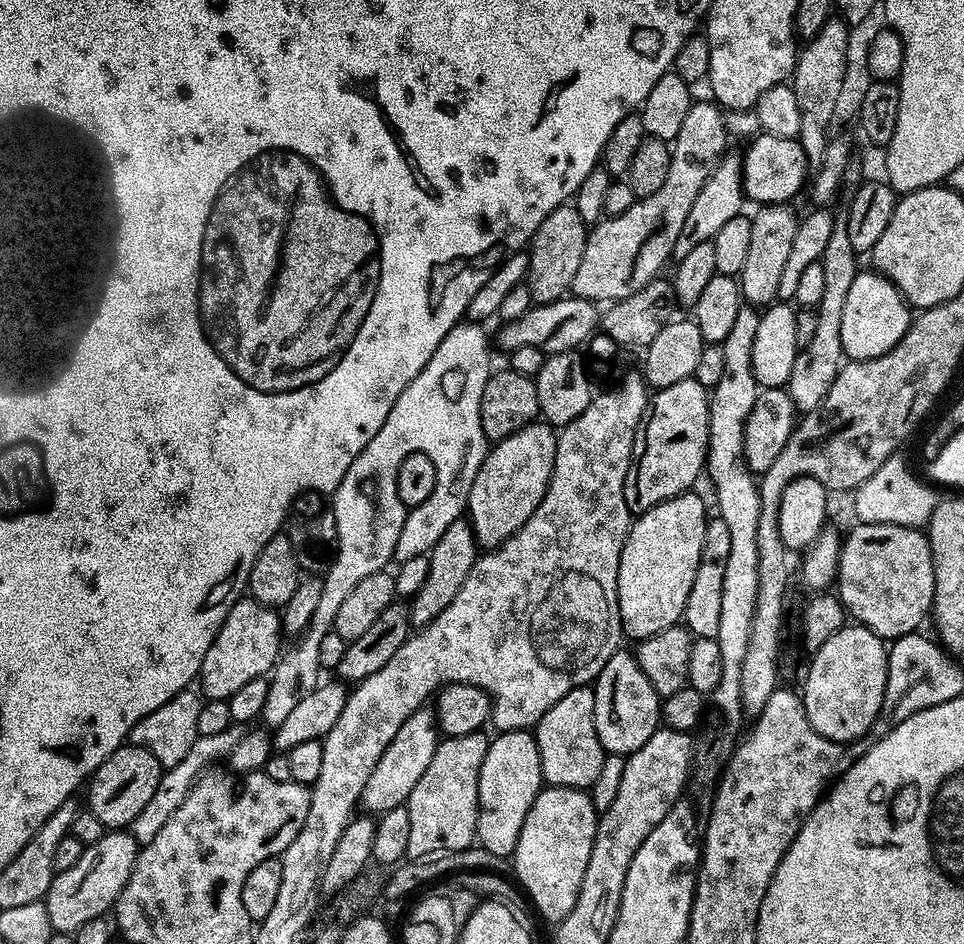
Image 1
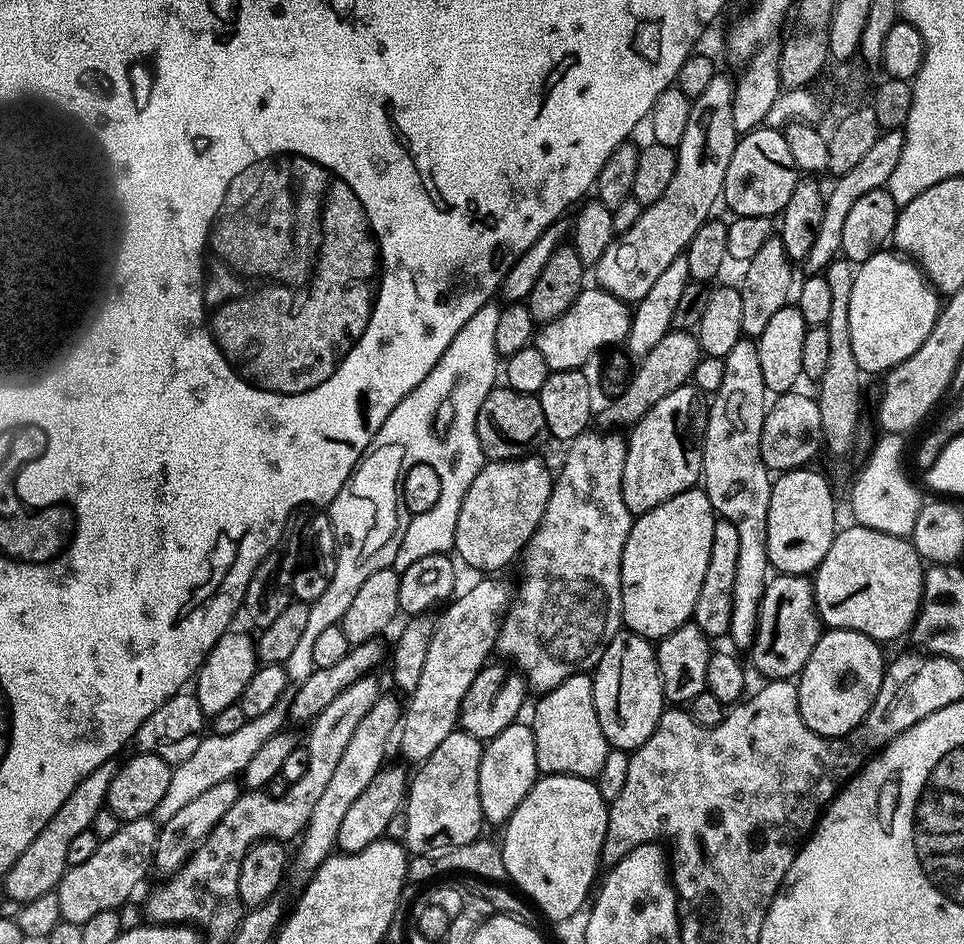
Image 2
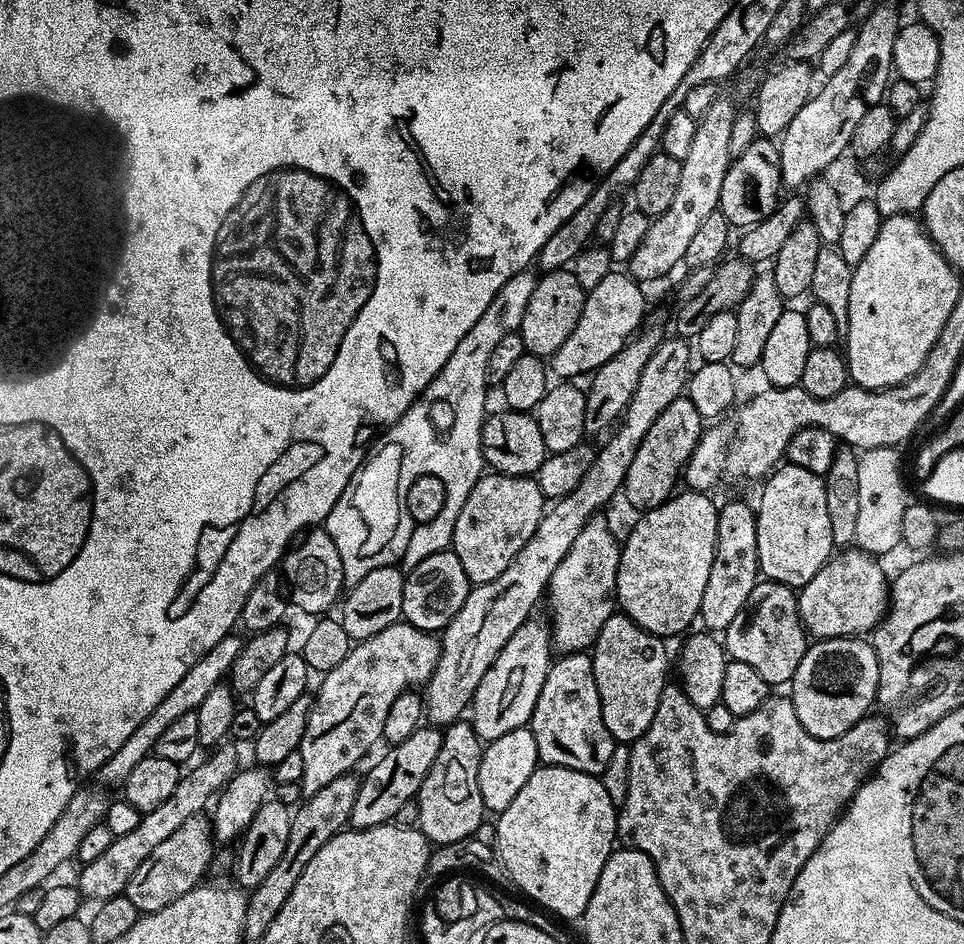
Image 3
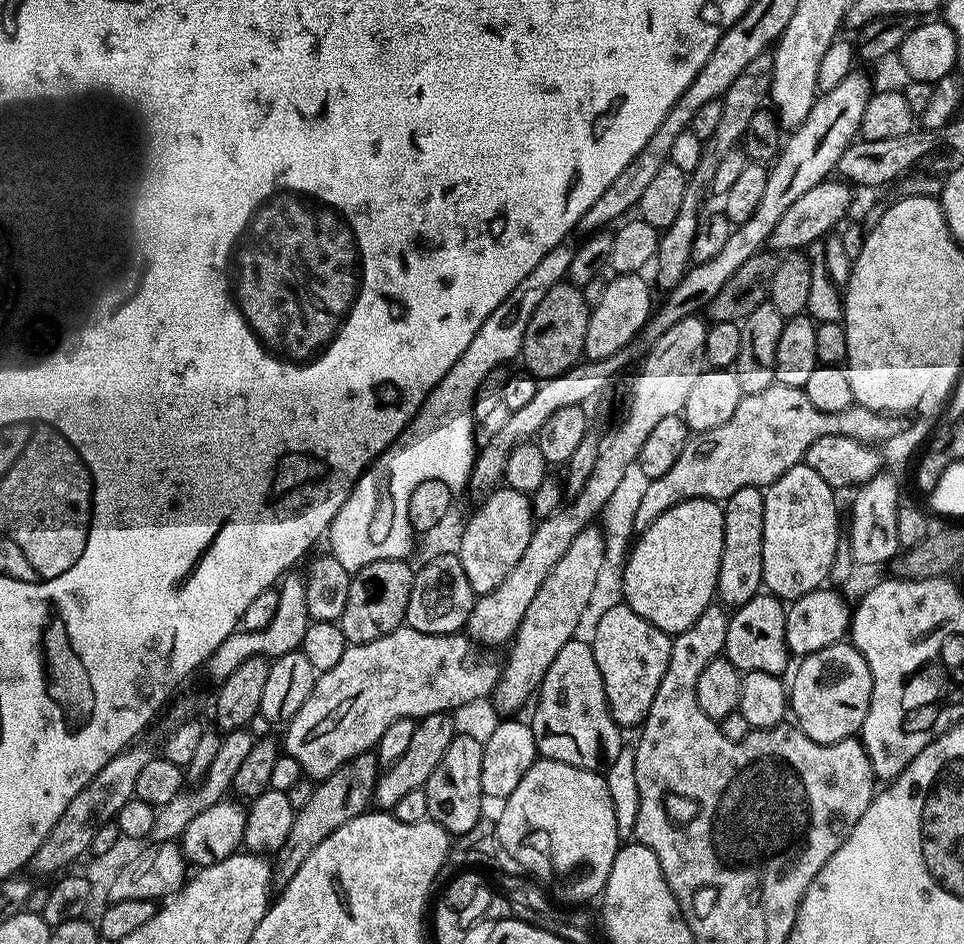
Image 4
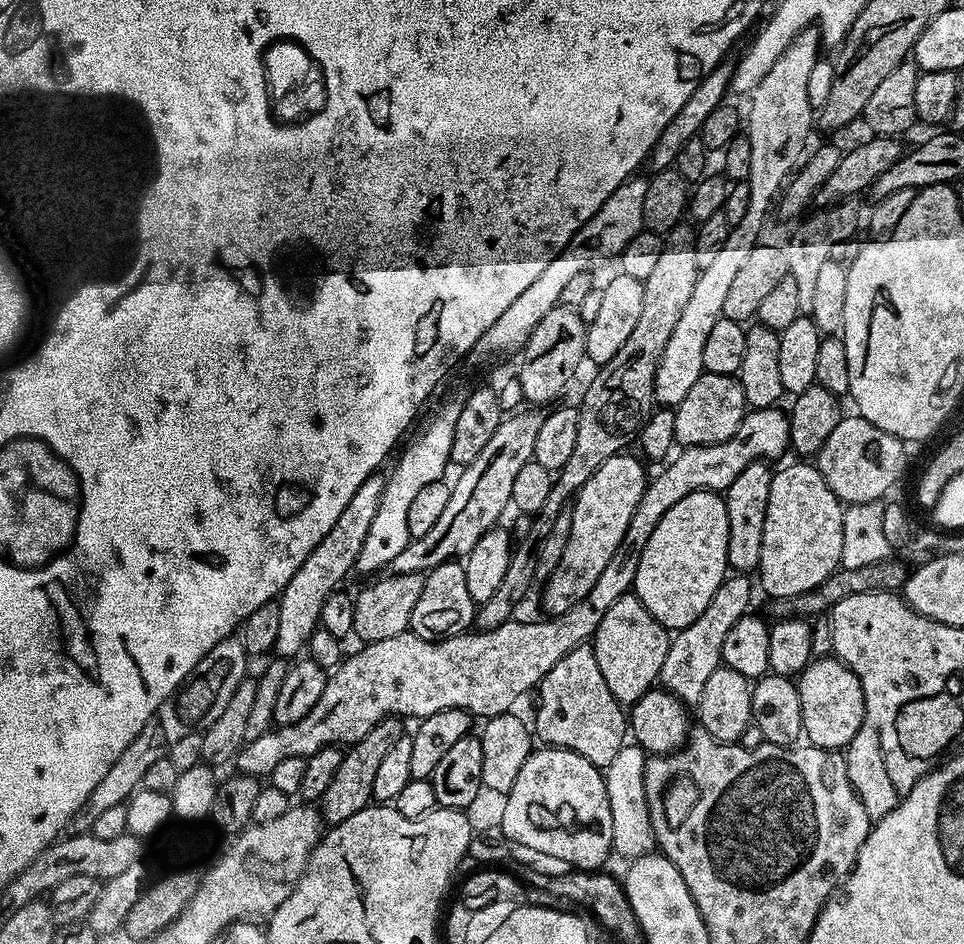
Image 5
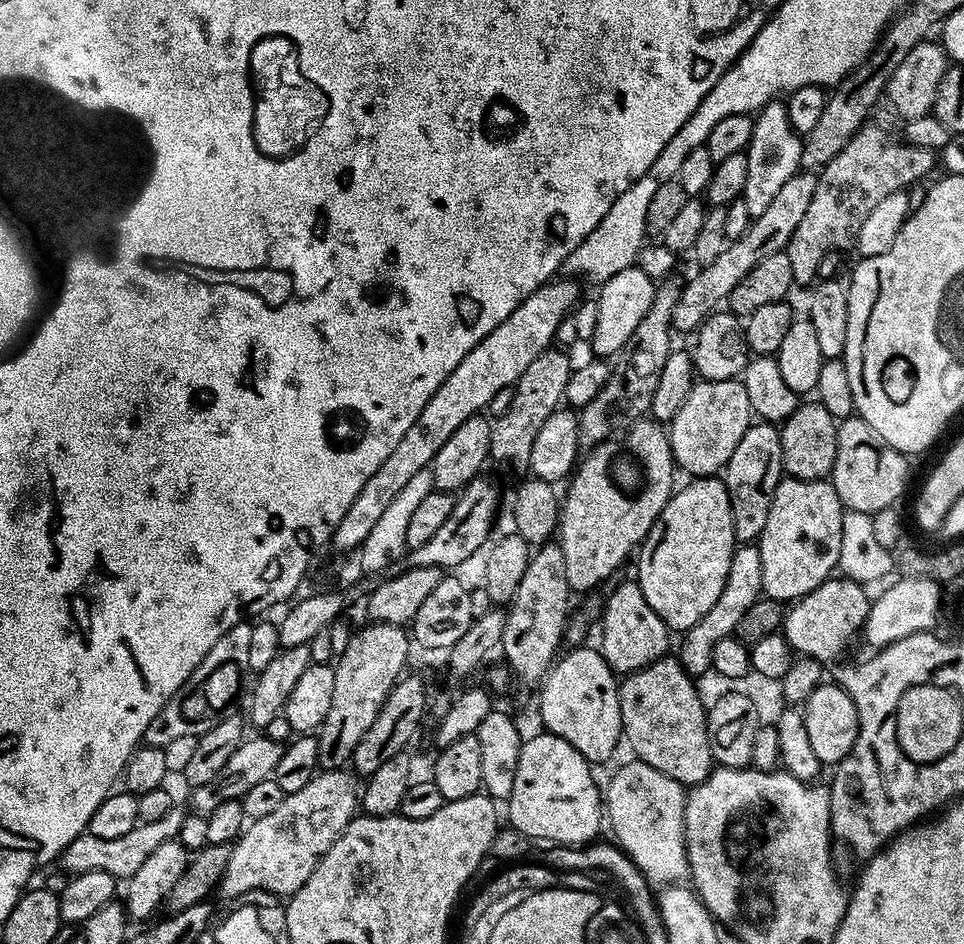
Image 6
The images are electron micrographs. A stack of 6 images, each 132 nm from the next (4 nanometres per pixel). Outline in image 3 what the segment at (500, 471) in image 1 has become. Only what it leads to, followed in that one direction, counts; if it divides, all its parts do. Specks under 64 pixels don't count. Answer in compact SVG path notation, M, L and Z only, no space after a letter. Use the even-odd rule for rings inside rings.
M481 475L480 480L470 490L461 514L458 515L450 545L458 562L462 562L462 570L466 570L469 585L494 582L494 578L498 578L498 574L502 574L502 570L506 570L506 566L510 566L510 562L514 562L518 550L522 550L522 546L526 546L526 542L530 542L530 534L534 534L534 530L538 530L538 522L544 517L545 511L545 496L532 476Z

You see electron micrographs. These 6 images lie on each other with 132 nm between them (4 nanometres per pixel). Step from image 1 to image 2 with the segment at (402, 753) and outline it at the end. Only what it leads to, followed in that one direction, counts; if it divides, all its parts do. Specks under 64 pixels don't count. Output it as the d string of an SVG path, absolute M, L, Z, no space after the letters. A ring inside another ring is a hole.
M480 578L473 588L461 591L443 609L444 617L439 617L432 645L426 652L422 678L418 678L418 686L410 693L408 709L405 707L402 712L398 740L400 736L405 761L428 760L443 740L457 731L462 702L476 675L489 663L488 655L493 655L496 647L502 617L514 599L513 585L511 588L506 581L496 579L500 578Z

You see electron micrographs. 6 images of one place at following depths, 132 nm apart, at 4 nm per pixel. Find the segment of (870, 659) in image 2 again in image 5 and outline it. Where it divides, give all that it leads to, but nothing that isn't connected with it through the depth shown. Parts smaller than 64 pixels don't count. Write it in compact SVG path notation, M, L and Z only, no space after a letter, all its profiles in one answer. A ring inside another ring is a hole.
M835 658L813 659L798 677L802 698L803 735L807 743L825 750L844 750L852 743L854 734L862 726L864 717L864 695L858 678L847 664Z

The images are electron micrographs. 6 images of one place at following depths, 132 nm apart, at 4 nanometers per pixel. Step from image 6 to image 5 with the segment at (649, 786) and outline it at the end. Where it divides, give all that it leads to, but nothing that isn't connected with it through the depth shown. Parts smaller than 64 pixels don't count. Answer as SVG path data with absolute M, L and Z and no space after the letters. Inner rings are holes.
M635 742L625 743L618 750L614 762L603 769L606 782L606 798L610 798L610 826L612 827L612 851L618 857L635 858L649 855L654 848L650 810L644 785L644 761L646 753Z

